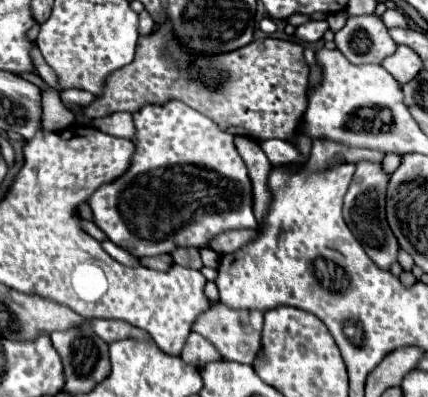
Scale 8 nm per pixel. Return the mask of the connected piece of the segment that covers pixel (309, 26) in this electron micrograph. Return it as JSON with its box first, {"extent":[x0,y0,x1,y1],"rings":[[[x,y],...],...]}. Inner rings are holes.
{"extent":[295,21,329,43],"rings":[[[309,21],[309,23],[299,25],[299,27],[295,29],[295,37],[297,37],[299,41],[313,43],[313,41],[319,41],[327,29],[329,29],[327,21]]]}

